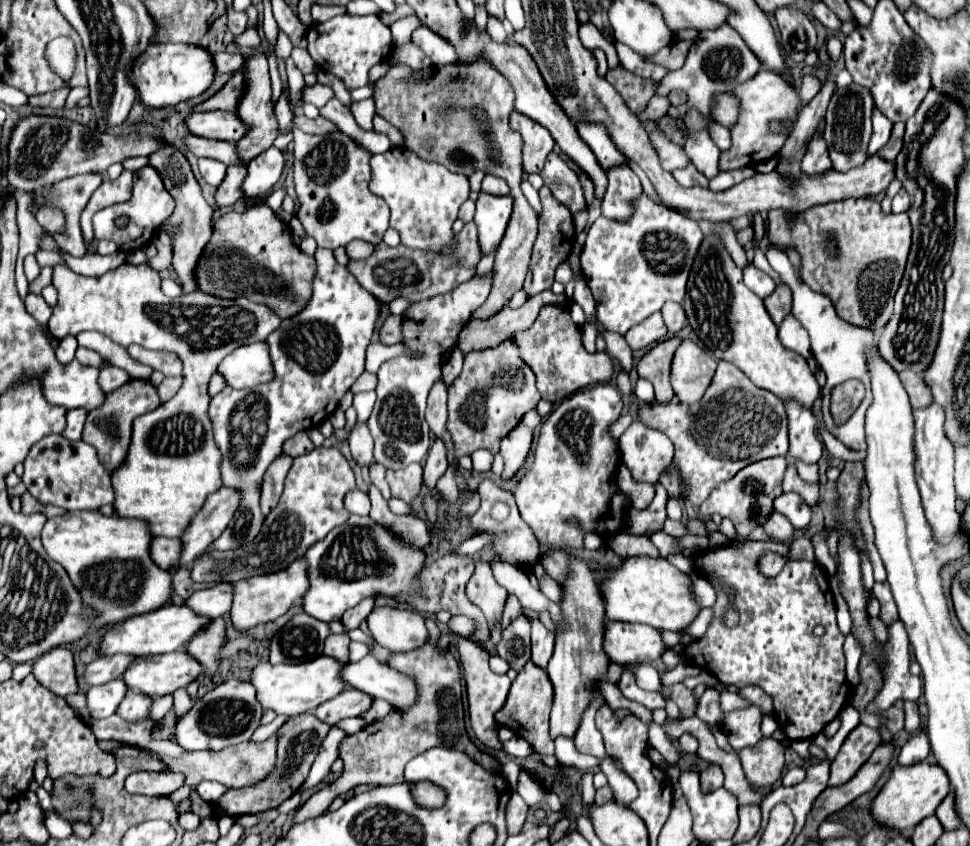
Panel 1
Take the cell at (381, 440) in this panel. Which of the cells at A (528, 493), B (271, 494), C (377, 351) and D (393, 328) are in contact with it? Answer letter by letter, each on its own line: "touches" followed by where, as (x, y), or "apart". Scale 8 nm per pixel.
A: apart
B: apart
C: touches (394, 357)
D: touches (400, 329)

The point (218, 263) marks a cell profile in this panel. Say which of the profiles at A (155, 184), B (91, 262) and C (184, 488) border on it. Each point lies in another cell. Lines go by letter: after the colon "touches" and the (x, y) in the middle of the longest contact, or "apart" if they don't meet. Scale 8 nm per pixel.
A: apart
B: apart
C: touches (245, 298)

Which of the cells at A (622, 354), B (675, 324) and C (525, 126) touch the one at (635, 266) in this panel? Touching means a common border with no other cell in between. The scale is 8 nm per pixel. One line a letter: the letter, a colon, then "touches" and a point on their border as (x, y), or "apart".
A: touches (614, 332)
B: touches (669, 301)
C: apart

